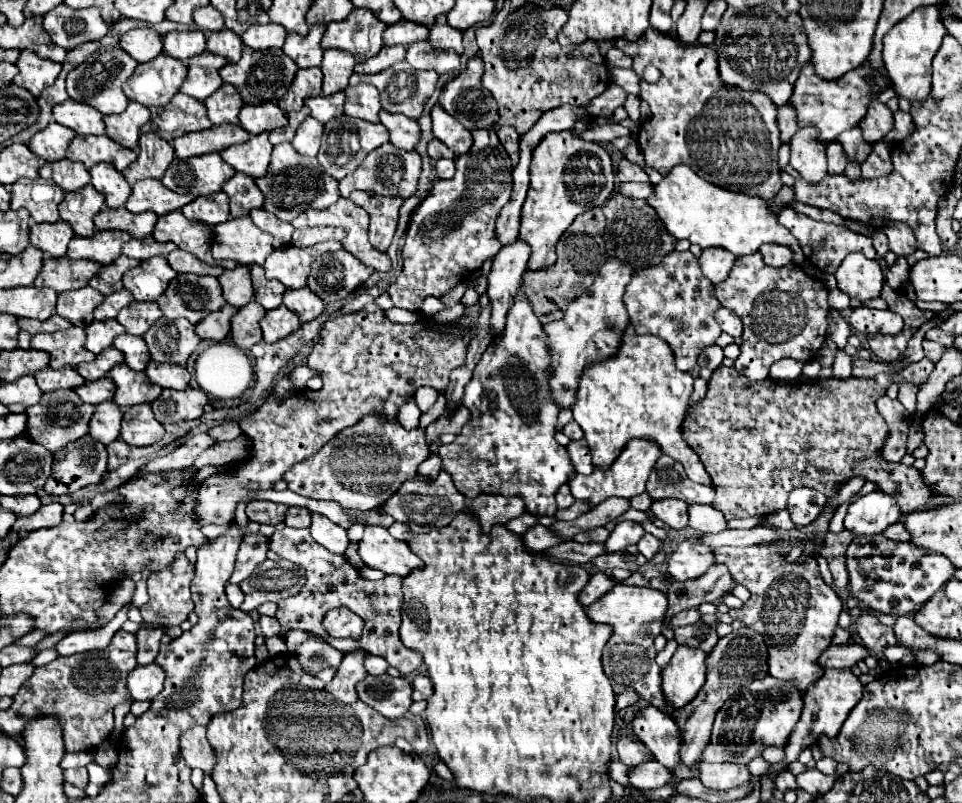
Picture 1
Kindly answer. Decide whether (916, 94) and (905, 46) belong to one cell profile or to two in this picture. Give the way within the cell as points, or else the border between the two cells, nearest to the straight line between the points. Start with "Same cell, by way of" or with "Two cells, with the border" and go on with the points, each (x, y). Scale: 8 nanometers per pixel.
Same cell, by way of (902, 85)

